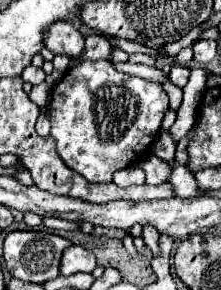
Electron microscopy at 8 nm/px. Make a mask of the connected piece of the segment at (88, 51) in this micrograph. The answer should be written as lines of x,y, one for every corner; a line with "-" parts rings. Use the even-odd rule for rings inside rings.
99,34
87,36
81,56
71,58
69,68
75,68
75,64
79,64
83,60
109,60
111,62
111,54
113,54
113,46
109,44
109,40
105,36
99,36

